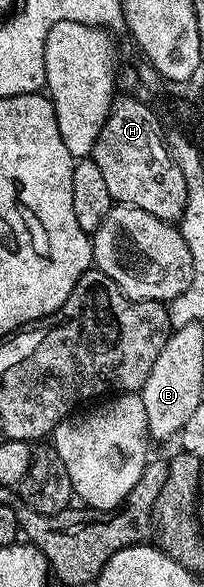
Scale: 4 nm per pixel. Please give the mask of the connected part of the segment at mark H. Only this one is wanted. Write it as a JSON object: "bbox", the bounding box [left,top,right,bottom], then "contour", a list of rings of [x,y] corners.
{"bbox":[90,95,186,222],"contour":[[[120,95],[111,106],[111,113],[101,126],[101,134],[93,146],[90,159],[97,162],[101,175],[105,177],[105,186],[109,189],[115,204],[128,204],[145,210],[157,218],[168,222],[179,222],[186,206],[186,184],[182,170],[176,166],[166,150],[163,140],[164,126],[160,123],[160,113],[154,112],[143,100],[134,100],[131,96]]]}

